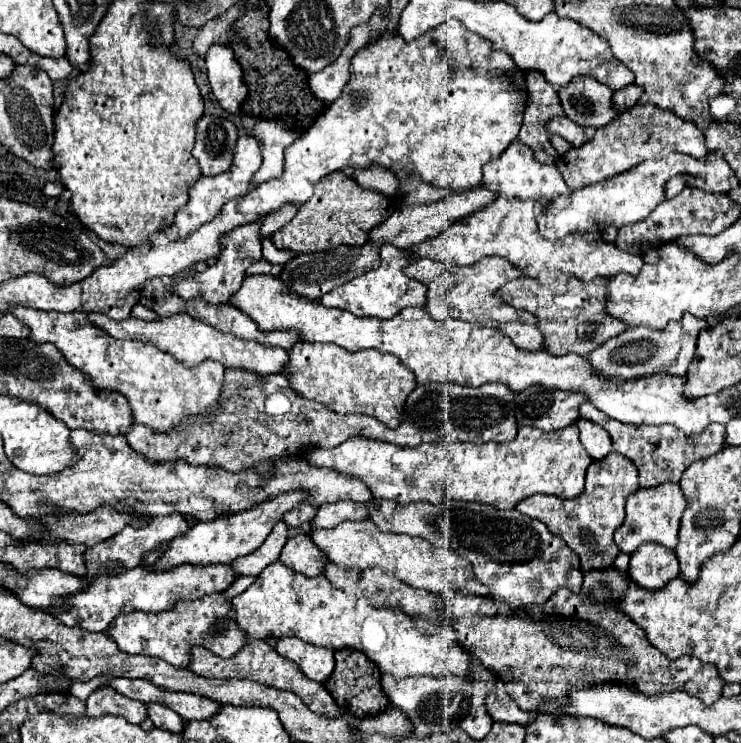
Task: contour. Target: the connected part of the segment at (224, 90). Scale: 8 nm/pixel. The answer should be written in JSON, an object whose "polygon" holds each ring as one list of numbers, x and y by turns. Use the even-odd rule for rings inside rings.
{"polygon":[[210,46,206,54,206,70,212,94,220,106,228,112,240,112,240,104,246,98,246,86,242,82,242,68,236,64,230,46]]}

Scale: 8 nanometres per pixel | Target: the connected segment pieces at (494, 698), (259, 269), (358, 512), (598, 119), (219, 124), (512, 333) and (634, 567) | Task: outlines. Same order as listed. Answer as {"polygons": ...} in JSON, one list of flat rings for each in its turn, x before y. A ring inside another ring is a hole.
{"polygons":[[[492,672,492,678,494,678,494,688,486,696,486,710,492,716,492,720,514,722,514,724,520,724,520,726,528,726,536,718,536,712,522,710,508,696,508,692,506,692,508,682,504,682,500,676,496,676,496,672]],[[258,260,246,270,246,276,254,276,254,274,272,274,272,276,276,276,276,274,280,274,280,270,282,270,282,266,274,266,274,264,268,264,264,260]],[[340,500,332,504,322,504,318,508,318,514,310,522,312,528,332,528,338,526,344,520,368,520,368,508,364,502,350,502]],[[576,76,576,80,572,80,572,84,566,84,564,88,558,90,558,98,560,98,560,104,566,112,566,116,582,126,600,128,618,116,618,112,612,108,612,90,606,84,592,80,592,76]],[[202,116,196,126,196,146,192,154,200,162,204,176,228,172,234,160,238,132,234,122,222,116]],[[508,322,508,324,500,324,498,328,506,336,510,336,512,342,518,348,524,348,524,350,542,350,542,346,544,346,540,330,536,326,532,326,532,324,526,324,526,322]],[[644,544,630,556,628,576,644,590,660,590,680,574,674,550,660,544]]]}

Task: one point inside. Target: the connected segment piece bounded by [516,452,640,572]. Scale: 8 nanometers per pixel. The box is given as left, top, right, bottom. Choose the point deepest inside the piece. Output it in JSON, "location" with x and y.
{"location":[586,524]}

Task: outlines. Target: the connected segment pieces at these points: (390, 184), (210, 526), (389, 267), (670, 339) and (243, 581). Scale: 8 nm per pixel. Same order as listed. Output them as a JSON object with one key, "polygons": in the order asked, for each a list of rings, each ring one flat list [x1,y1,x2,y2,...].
{"polygons":[[[382,168,358,170,354,178,362,188,380,192,384,196,394,196,398,192,398,180,390,170,382,170]],[[292,490,292,492,284,492,278,494,274,498,268,498,256,506,252,506,250,510,242,510,236,512,234,516,228,518,216,518,210,522,196,522,192,526,192,530,188,532,188,536,180,536,168,542,168,548,158,556,158,560,146,568,150,570,172,570,180,564,194,564,194,566,206,566,206,564,230,564,232,560,236,560,238,556,246,556,252,554,270,534,270,530,274,528,274,524,292,508,296,508,296,504,304,502,308,496,308,492,304,490]],[[384,244,380,248,380,266,372,272,366,272,334,290,324,294,320,302,328,308,340,308,352,312,354,316,374,316,374,318,394,318,402,308,408,306,424,306,426,304,426,286,408,278,402,268,408,264,408,254,400,248]],[[684,314,680,322,670,322,666,330,650,330,646,326,626,328,620,336,614,336,606,344,590,352,588,360,596,372,612,374,620,380,640,378,648,374,662,374,662,372,672,376,684,376,694,356,698,332,704,328,708,328,708,322,694,318,692,314]],[[241,576,224,592,226,597,232,600,238,594,241,594,244,590,251,586,255,579,256,577,254,576]]]}

